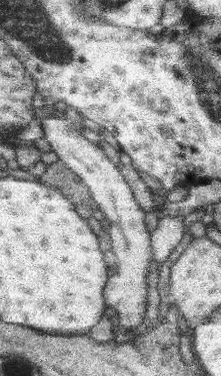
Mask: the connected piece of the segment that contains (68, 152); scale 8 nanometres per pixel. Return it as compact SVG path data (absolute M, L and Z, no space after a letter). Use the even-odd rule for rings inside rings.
M66 117L40 118L44 138L50 144L51 158L63 161L71 171L74 171L92 192L93 199L100 205L100 211L110 223L108 234L111 238L111 252L114 254L115 273L105 286L107 305L116 311L121 327L133 331L137 325L145 321L149 287L147 275L149 265L154 259L152 233L146 222L146 211L136 200L136 195L119 165L113 163L113 155L102 149L99 143L93 143L81 135L81 130L69 122Z

